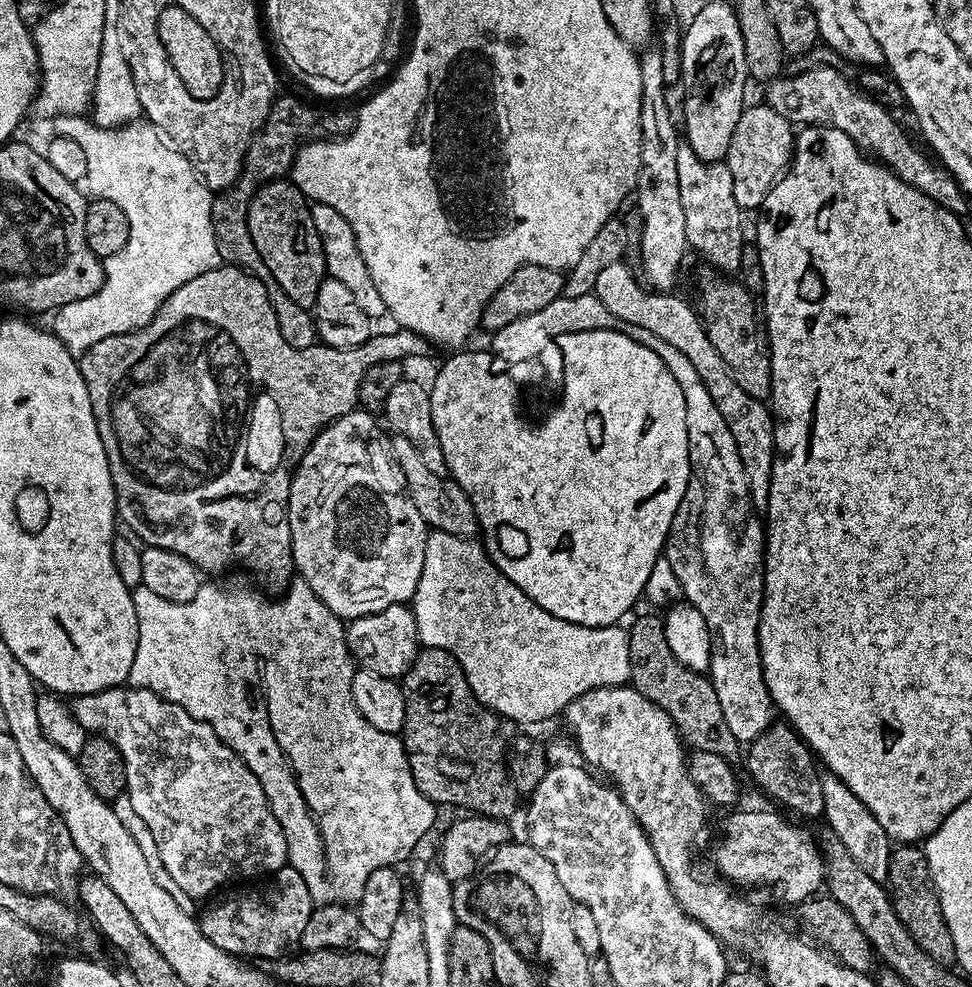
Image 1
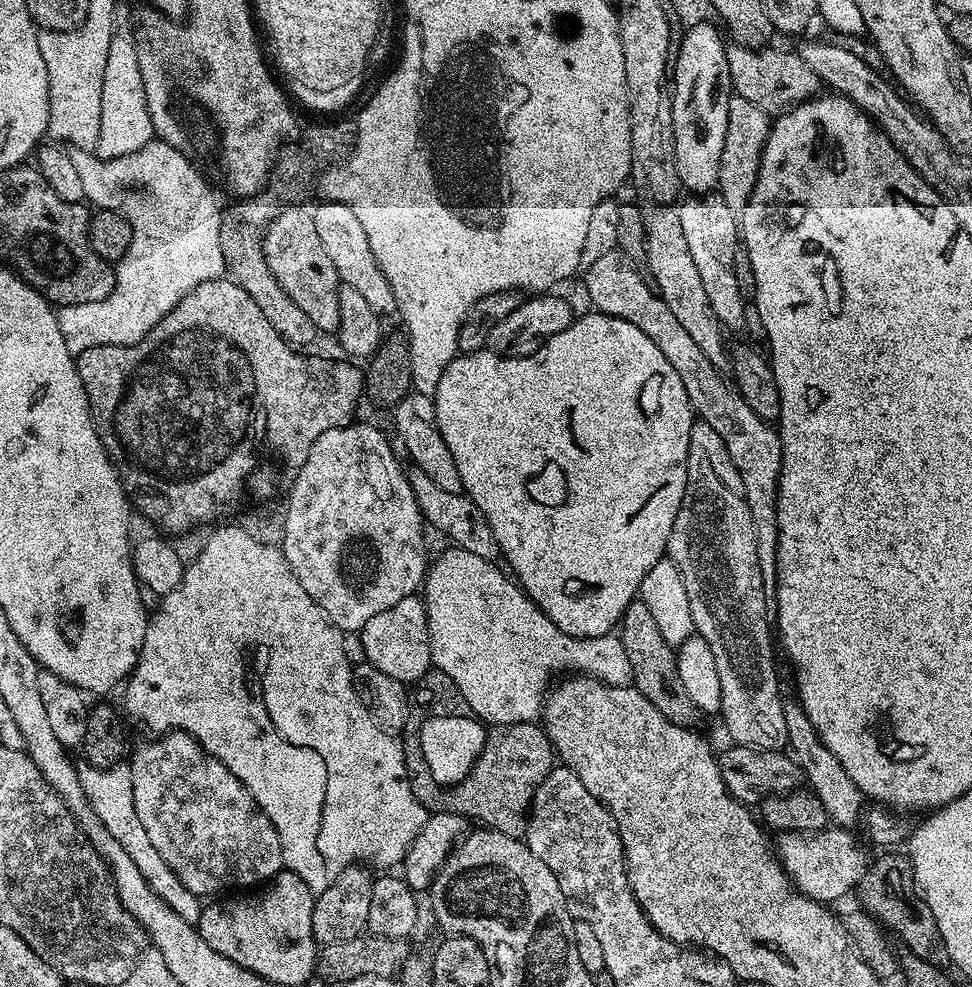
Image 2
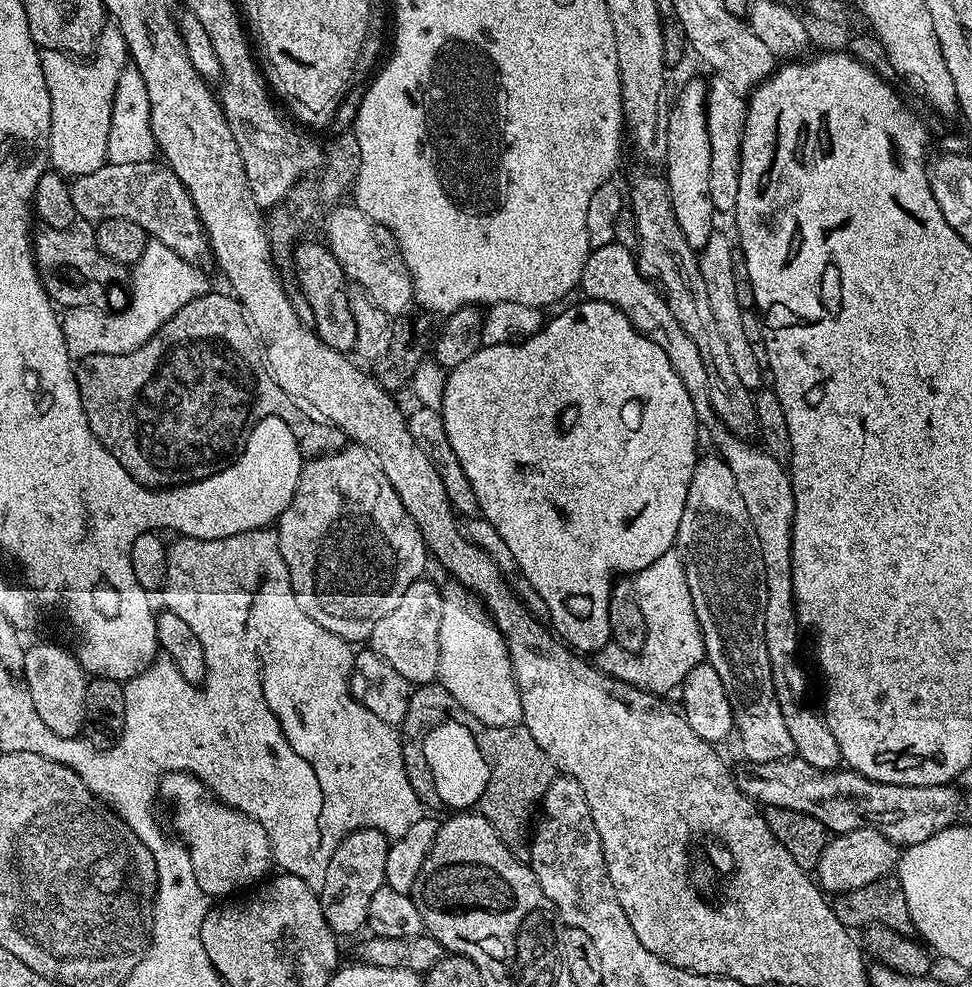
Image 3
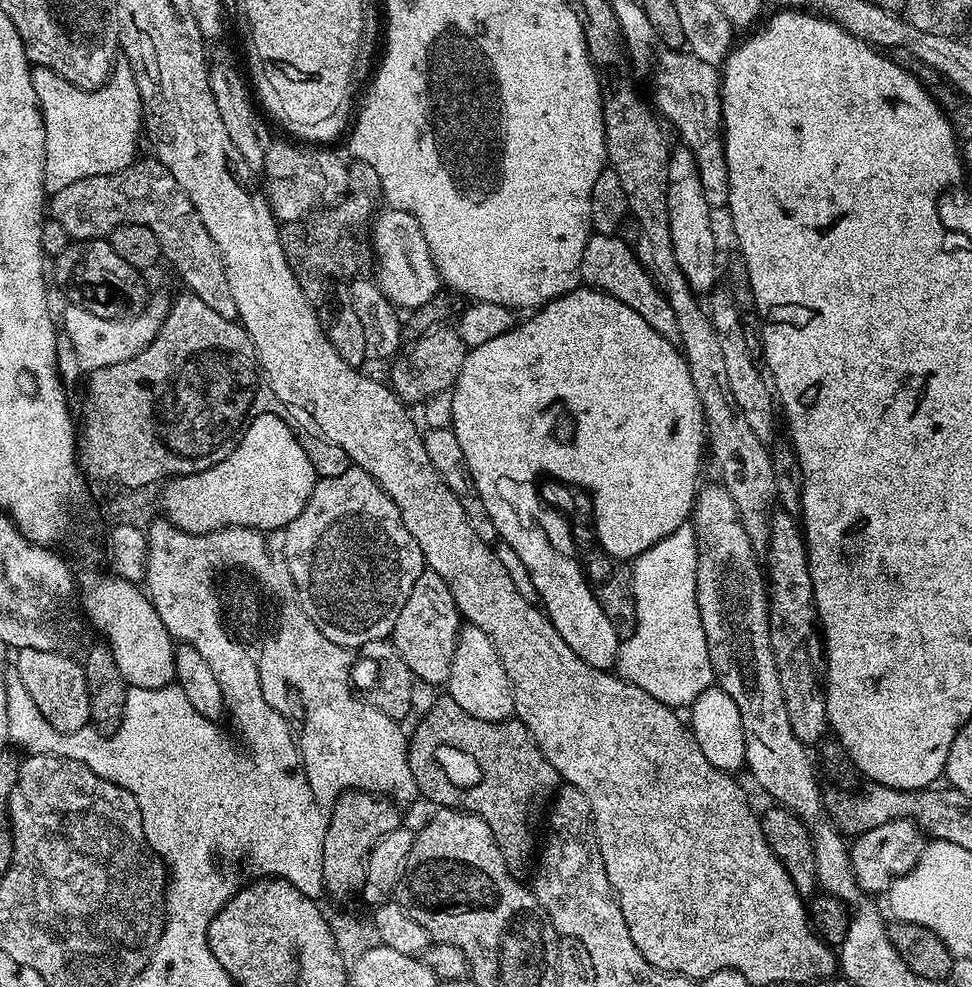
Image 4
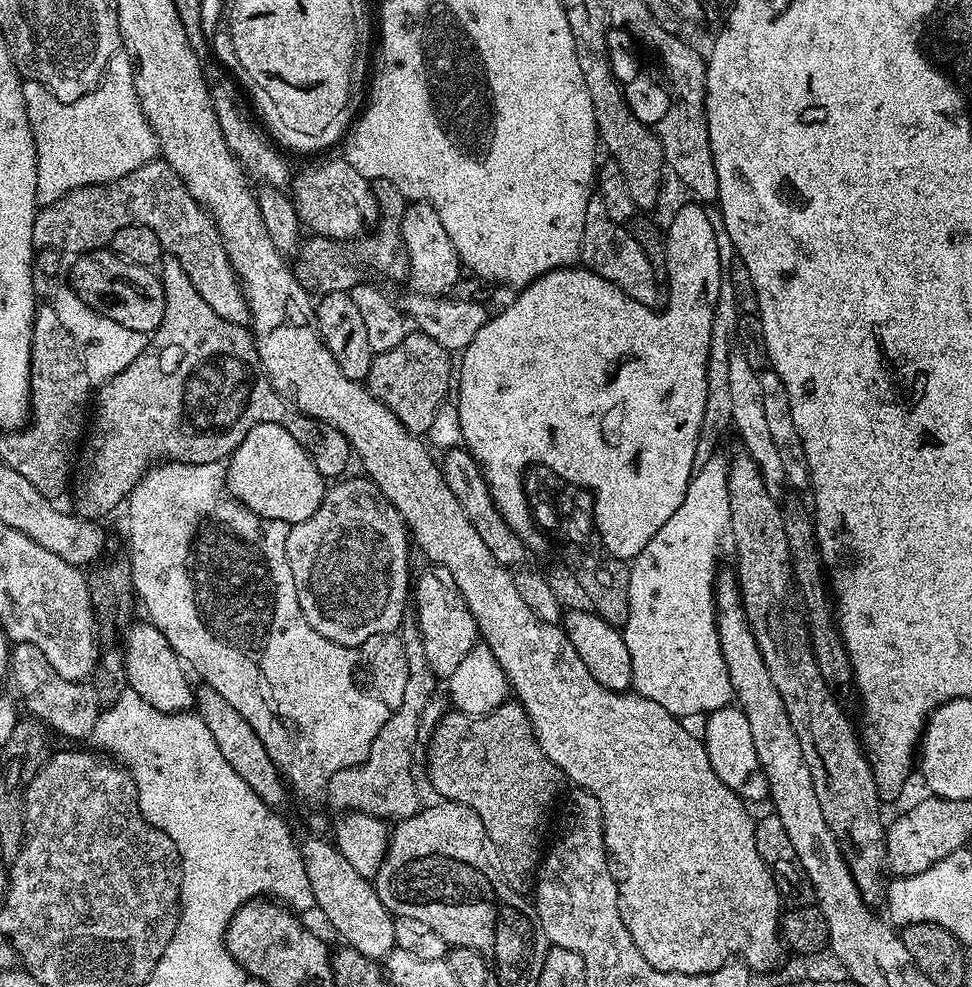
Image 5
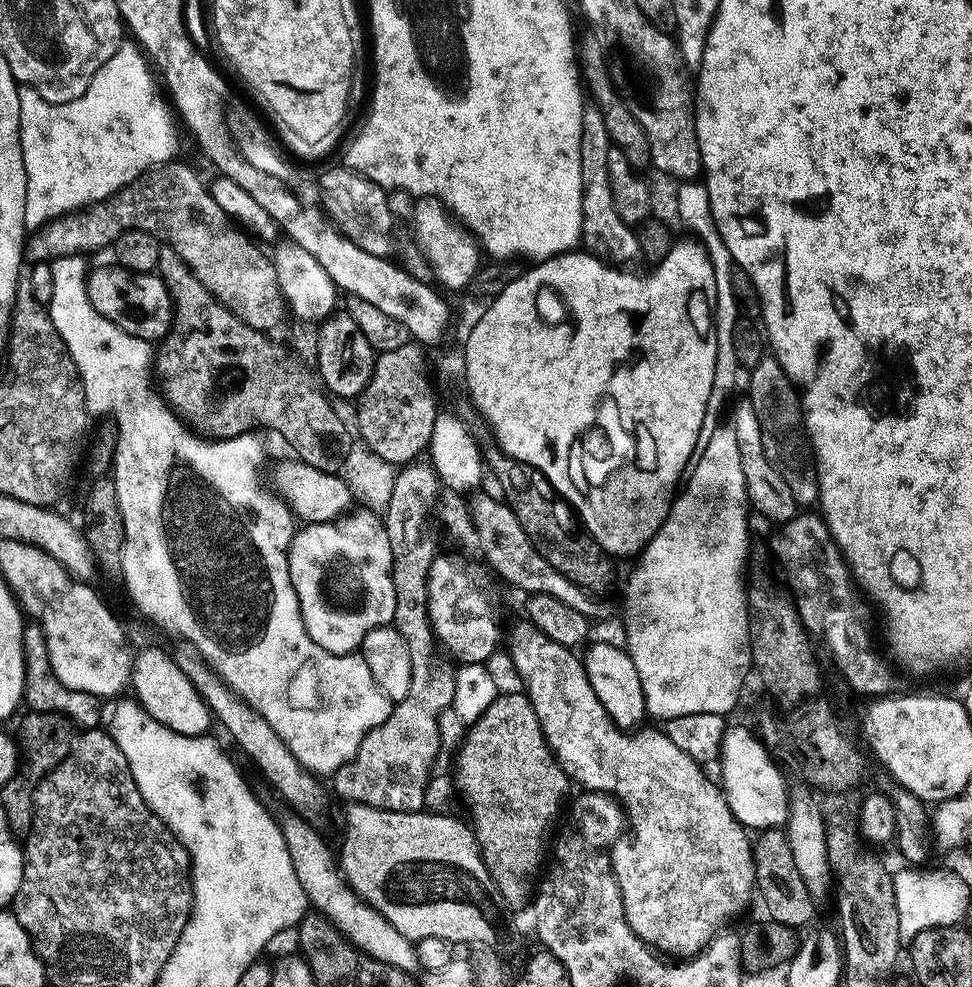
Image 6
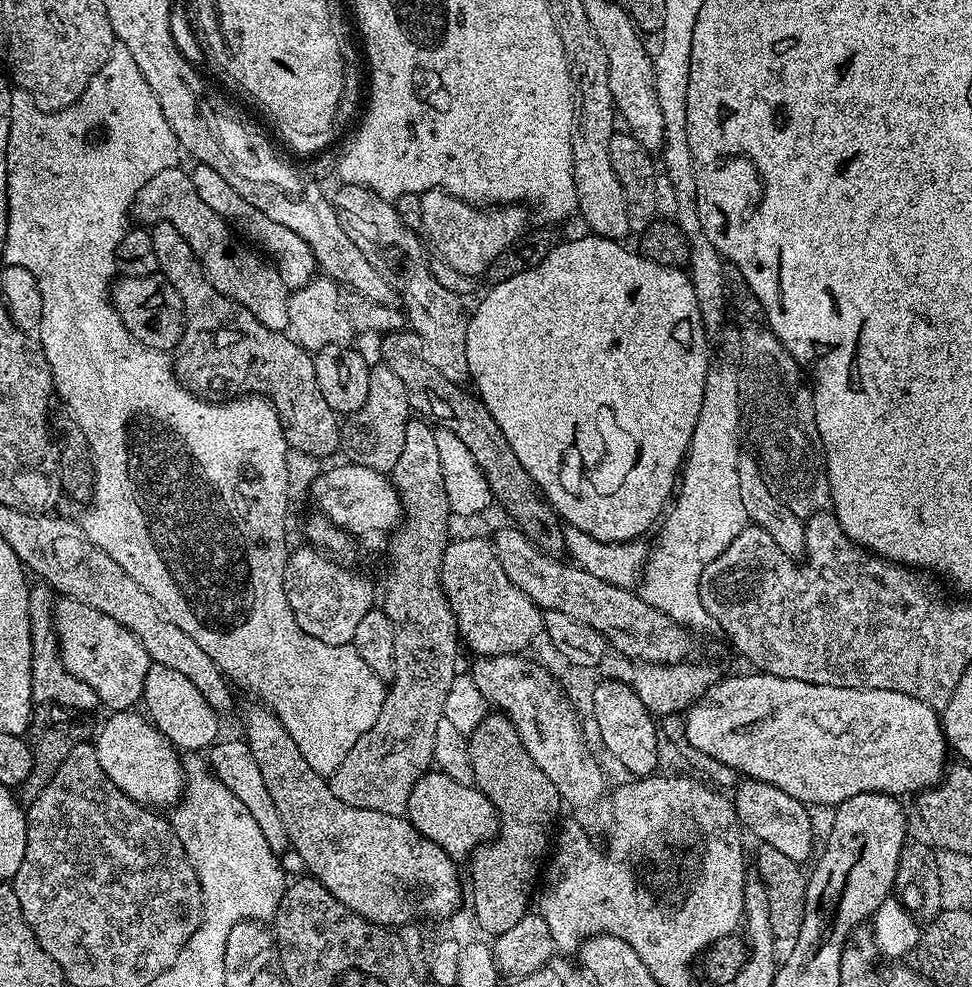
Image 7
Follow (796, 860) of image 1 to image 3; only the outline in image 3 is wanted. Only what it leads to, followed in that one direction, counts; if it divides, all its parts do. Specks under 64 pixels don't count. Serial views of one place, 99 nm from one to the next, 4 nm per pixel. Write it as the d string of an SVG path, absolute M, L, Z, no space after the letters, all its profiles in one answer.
M859 828L833 835L825 844L814 869L814 879L828 894L853 892L881 880L897 867L901 849L877 828Z

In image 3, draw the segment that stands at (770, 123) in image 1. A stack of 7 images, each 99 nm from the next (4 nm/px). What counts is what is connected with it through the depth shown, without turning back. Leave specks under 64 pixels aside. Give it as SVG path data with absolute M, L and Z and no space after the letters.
M719 78L713 81L708 84L708 109L706 110L706 126L710 134L710 198L712 207L717 213L732 214L736 211L740 147L744 133L744 119L748 110L745 97L735 92L730 82Z

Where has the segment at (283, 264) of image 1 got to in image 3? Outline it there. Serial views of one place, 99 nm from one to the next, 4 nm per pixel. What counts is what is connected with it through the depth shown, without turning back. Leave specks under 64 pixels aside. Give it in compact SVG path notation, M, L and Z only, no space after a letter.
M305 239L295 245L290 259L296 263L296 280L298 290L310 302L310 310L314 310L314 322L311 327L318 338L330 346L330 350L348 354L354 349L354 314L350 314L350 298L348 285L342 266L338 266L338 258L328 251L323 243Z

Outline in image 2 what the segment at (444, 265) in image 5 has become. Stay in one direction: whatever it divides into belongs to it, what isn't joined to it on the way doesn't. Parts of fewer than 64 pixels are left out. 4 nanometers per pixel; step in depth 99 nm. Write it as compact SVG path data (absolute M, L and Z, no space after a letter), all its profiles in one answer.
M324 200L317 208L313 207L311 213L318 238L326 249L330 262L334 262L334 270L339 274L341 284L354 286L354 290L358 290L358 294L362 294L362 299L370 305L370 310L381 314L395 313L394 290L390 290L390 282L386 282L386 274L382 274L370 250L366 230L362 230L362 225L358 223L358 217L350 211L350 206Z

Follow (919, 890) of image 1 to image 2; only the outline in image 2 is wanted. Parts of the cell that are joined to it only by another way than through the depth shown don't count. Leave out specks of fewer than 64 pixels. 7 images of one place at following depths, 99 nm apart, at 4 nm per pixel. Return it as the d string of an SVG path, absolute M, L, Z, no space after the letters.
M884 850L880 857L869 863L866 874L860 880L859 907L871 914L885 929L896 932L911 955L922 958L937 966L949 963L948 951L940 939L938 922L934 922L934 914L930 906L918 895L914 866L907 855L900 850Z

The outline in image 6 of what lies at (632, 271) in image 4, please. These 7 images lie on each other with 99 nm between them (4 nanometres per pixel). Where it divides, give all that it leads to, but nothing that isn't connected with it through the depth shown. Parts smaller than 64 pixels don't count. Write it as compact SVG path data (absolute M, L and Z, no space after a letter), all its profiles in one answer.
M585 107L582 114L582 230L580 239L583 247L597 256L600 260L607 260L609 264L628 266L631 260L641 259L636 228L622 222L618 218L618 210L614 210L614 194L610 194L610 174L606 170L606 156L613 148L613 142L608 136L604 113L599 107Z

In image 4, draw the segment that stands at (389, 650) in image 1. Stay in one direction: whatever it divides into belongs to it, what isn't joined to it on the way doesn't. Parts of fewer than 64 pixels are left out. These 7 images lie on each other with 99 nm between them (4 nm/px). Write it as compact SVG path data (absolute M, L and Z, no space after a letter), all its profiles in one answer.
M426 570L418 582L414 582L414 590L410 590L410 598L406 598L406 606L402 606L398 622L394 622L390 639L419 683L421 680L424 684L444 686L448 683L461 627L462 617L456 608L454 594L450 594L450 586L446 586L438 574Z

